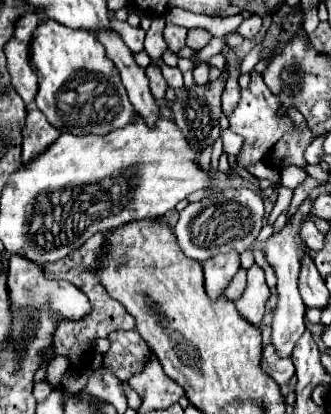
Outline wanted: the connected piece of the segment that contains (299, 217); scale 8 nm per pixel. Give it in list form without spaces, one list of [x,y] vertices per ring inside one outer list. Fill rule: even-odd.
[[[306,199],[298,209],[296,213],[292,215],[292,219],[284,225],[282,231],[274,233],[270,239],[266,239],[262,243],[262,253],[264,253],[264,259],[268,261],[268,265],[274,269],[276,273],[276,279],[278,279],[278,285],[276,285],[276,291],[278,291],[278,305],[276,305],[276,311],[274,311],[274,321],[272,321],[272,345],[276,347],[278,355],[280,357],[286,357],[292,353],[292,347],[296,345],[296,341],[300,339],[300,335],[306,331],[304,327],[304,311],[306,311],[306,305],[302,301],[302,295],[298,291],[298,275],[300,275],[300,259],[302,259],[302,247],[306,247],[302,235],[300,235],[300,229],[304,225],[304,221],[312,219],[312,201],[314,199]]]

